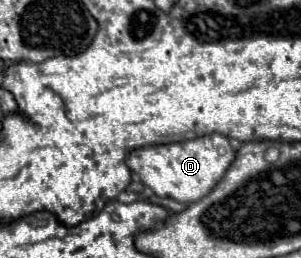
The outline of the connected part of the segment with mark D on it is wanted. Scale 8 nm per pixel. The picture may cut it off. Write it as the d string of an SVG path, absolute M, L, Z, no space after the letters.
M209 134L187 142L159 144L133 150L127 158L127 166L139 174L141 182L149 186L155 196L193 204L213 190L213 186L223 178L225 170L231 166L233 158L235 150L231 148L229 138L223 134Z

